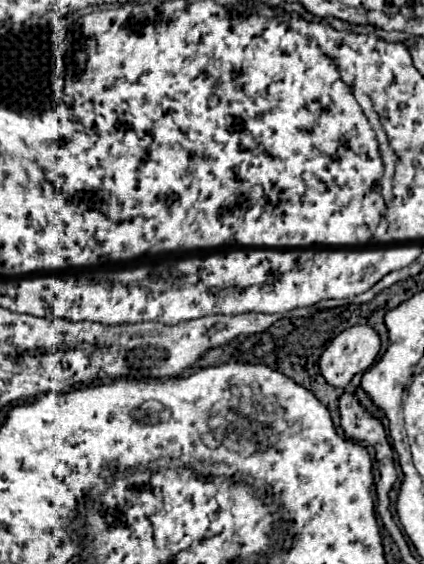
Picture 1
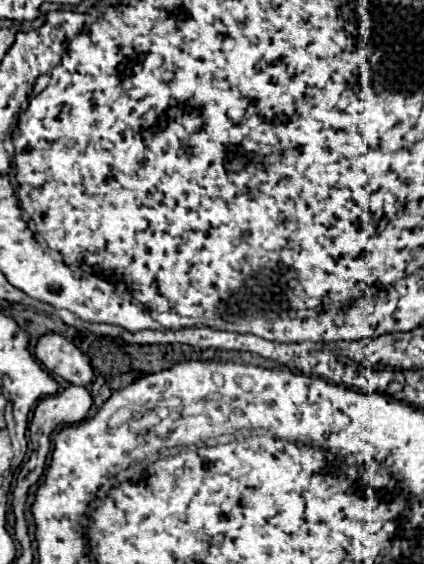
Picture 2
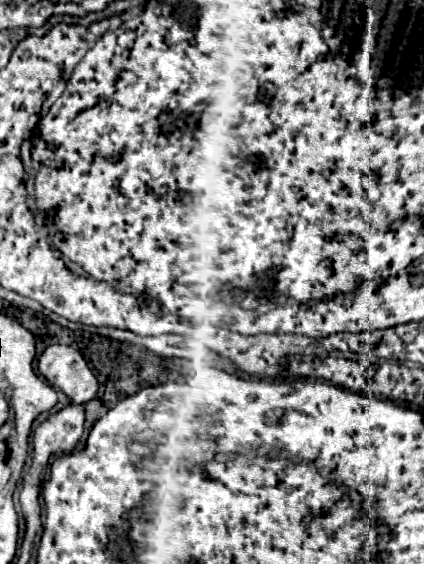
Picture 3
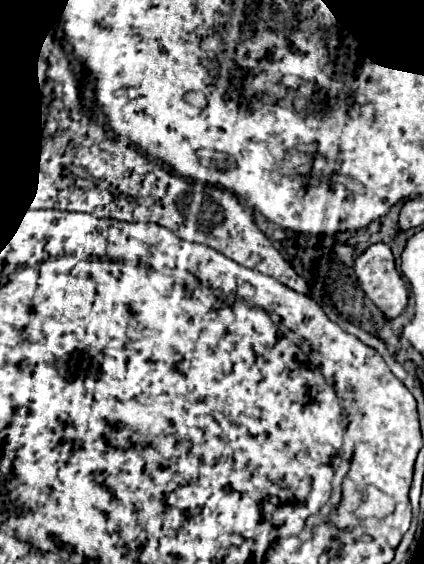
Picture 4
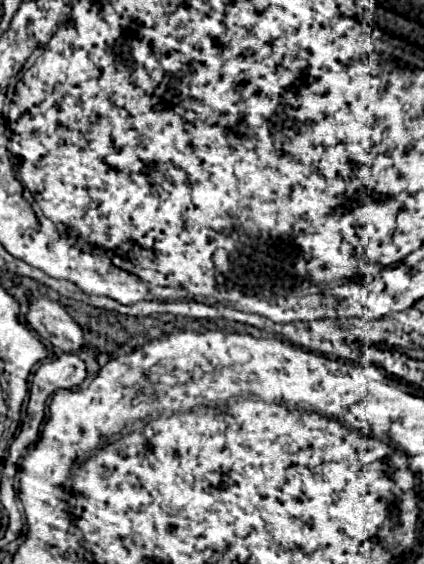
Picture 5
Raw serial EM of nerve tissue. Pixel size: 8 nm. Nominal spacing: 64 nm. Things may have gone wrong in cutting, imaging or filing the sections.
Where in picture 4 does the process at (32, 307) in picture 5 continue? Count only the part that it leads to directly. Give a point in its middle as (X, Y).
(383, 286)

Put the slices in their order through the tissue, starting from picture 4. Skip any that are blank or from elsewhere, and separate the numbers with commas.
4, 1, 3, 2, 5

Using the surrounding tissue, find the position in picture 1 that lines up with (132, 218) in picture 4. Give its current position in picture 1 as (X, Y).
(90, 326)

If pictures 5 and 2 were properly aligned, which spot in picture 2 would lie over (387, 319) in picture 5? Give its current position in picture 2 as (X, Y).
(389, 341)

